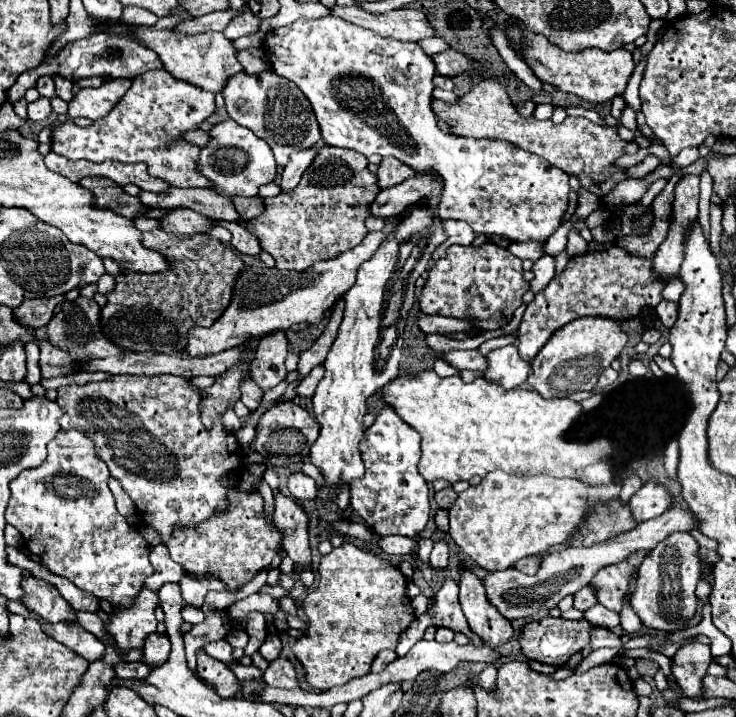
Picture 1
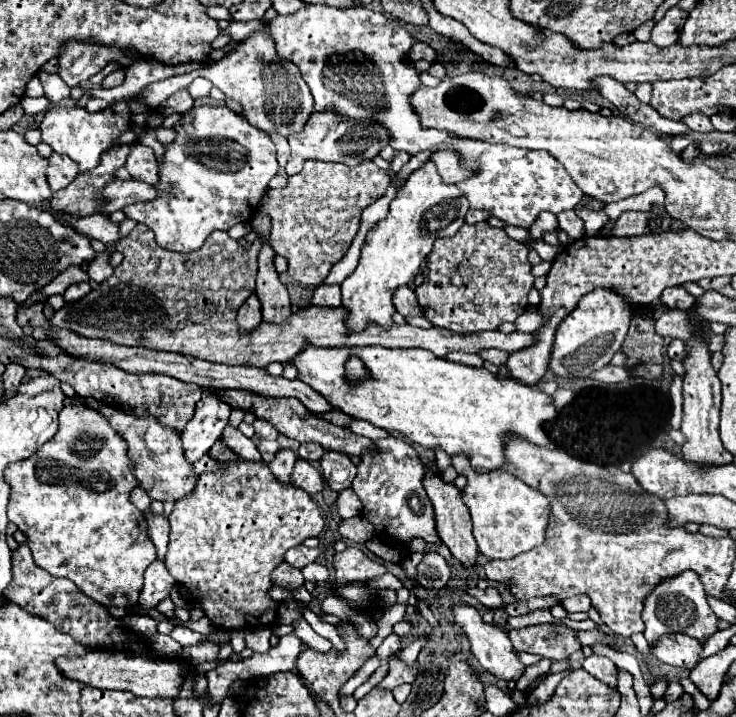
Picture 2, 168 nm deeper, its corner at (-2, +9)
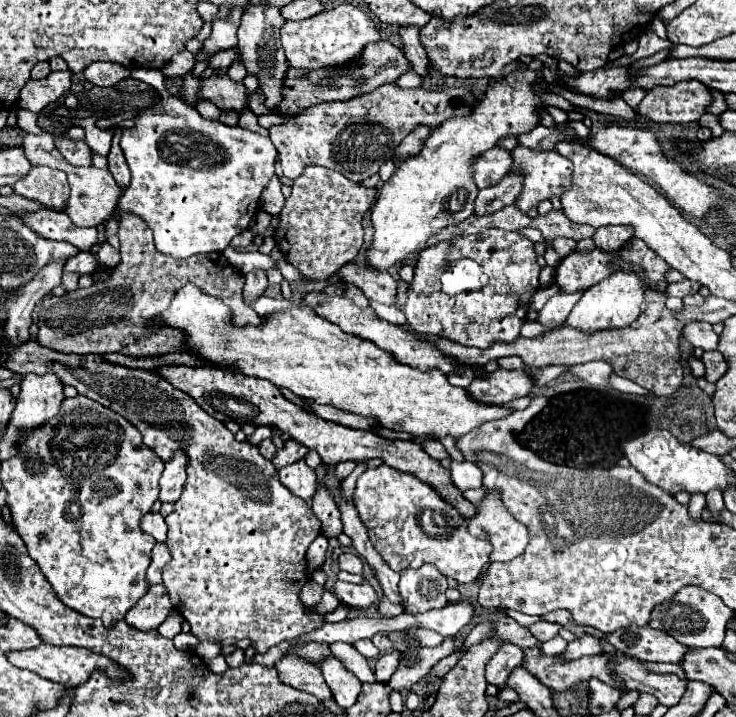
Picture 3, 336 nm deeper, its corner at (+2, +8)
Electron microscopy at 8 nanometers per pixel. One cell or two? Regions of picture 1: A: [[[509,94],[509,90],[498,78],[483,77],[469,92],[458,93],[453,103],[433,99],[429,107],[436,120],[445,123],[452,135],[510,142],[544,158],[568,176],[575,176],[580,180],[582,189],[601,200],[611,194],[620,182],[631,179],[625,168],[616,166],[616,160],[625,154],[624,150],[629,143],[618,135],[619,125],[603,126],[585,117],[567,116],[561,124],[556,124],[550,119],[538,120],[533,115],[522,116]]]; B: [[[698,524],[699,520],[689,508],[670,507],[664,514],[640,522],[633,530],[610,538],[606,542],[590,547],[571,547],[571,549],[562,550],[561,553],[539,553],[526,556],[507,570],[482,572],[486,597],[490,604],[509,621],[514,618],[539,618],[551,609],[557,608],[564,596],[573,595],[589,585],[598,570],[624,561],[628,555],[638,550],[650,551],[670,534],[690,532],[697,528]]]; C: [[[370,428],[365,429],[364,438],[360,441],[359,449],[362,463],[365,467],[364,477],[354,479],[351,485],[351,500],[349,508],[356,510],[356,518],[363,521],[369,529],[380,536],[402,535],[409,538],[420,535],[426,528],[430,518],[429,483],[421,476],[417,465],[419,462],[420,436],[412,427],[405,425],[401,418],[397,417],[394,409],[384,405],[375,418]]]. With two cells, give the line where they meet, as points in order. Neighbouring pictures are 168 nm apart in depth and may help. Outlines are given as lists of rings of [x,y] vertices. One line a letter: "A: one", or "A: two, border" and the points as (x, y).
A: one
B: two, border (543, 553), (542, 562), (534, 574), (524, 573), (512, 568)
C: one

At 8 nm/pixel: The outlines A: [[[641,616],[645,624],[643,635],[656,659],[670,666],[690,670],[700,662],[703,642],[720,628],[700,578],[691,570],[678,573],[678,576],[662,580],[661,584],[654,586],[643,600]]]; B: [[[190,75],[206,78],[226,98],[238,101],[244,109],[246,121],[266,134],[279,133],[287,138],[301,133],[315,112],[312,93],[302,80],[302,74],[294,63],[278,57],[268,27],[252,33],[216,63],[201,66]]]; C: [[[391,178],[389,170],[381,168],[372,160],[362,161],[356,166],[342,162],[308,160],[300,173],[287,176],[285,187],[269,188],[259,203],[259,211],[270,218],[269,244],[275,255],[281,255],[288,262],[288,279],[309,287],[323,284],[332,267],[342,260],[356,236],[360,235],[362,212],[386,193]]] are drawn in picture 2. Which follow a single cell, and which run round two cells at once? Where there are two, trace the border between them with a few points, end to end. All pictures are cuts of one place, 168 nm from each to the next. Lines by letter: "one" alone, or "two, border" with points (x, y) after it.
A: two, border (702, 642), (683, 633), (666, 633), (651, 646)
B: one
C: one

